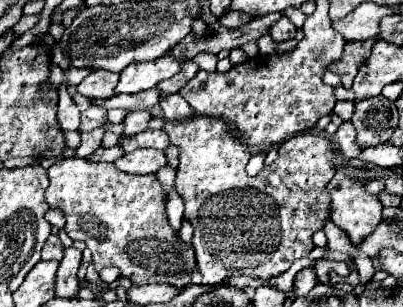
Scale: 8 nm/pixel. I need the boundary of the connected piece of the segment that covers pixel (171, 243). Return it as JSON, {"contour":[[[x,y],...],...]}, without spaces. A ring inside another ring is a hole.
{"contour":[[[61,159],[49,169],[51,185],[45,191],[45,201],[51,209],[59,209],[65,215],[65,233],[73,241],[83,241],[93,253],[95,271],[103,267],[119,267],[123,277],[129,277],[135,285],[141,283],[167,283],[179,291],[191,285],[191,273],[195,269],[193,245],[181,241],[179,233],[171,229],[165,213],[165,191],[155,175],[129,175],[119,171],[113,163],[93,163],[87,159]]]}

